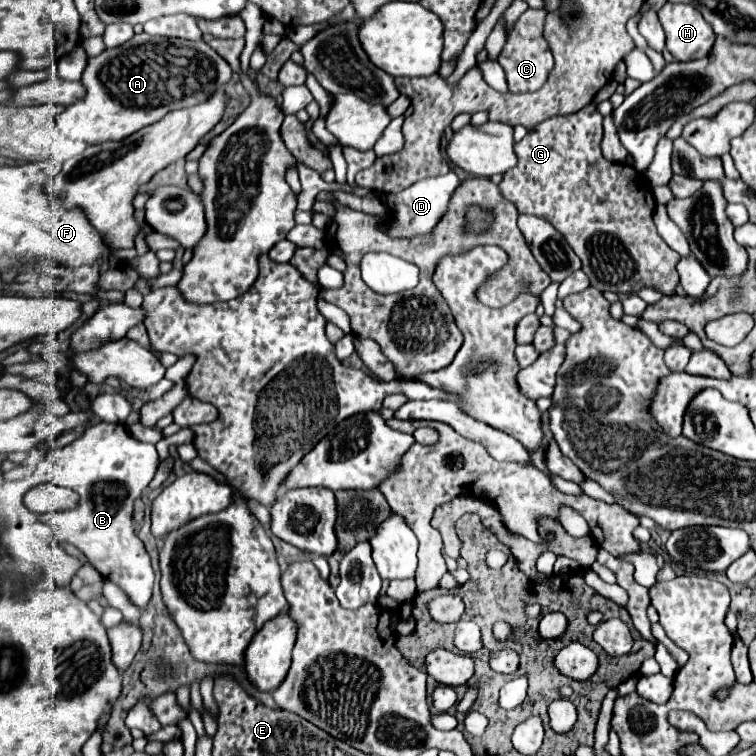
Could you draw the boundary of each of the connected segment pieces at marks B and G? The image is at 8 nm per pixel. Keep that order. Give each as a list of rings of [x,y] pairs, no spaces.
[[[100,420],[98,424],[88,426],[72,444],[52,448],[44,456],[42,466],[20,482],[20,490],[28,490],[28,486],[42,482],[52,482],[78,492],[78,508],[48,514],[50,530],[60,530],[60,534],[66,534],[68,526],[68,544],[78,548],[100,574],[118,584],[138,608],[144,608],[150,602],[154,572],[144,544],[134,534],[132,504],[148,488],[158,464],[160,460],[154,444],[132,438],[122,424]]]
[[[594,104],[574,112],[570,116],[554,116],[538,124],[524,140],[516,144],[518,164],[504,174],[500,182],[506,200],[514,202],[520,214],[532,214],[548,220],[570,244],[570,248],[582,260],[582,270],[590,278],[590,284],[602,292],[636,294],[642,288],[656,288],[662,294],[674,294],[680,282],[676,264],[678,252],[664,244],[658,236],[652,212],[656,208],[652,186],[644,174],[628,164],[608,162],[600,152],[602,142],[602,114]]]

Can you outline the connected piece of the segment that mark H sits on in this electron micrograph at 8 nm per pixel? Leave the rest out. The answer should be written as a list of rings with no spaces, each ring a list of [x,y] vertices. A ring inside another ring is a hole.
[[[666,2],[658,18],[666,32],[666,48],[676,60],[696,60],[710,52],[716,34],[694,6]]]

